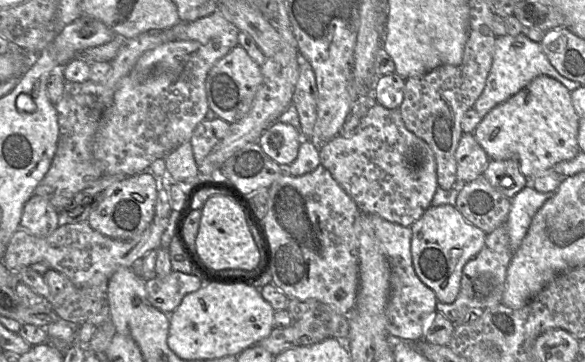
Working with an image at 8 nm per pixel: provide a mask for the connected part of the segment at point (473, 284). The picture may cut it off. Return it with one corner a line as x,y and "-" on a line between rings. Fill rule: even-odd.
500,225
486,235
484,246
480,252
463,267
460,289
455,301
450,304
437,301
436,310
455,325
471,319
487,308
502,303
507,268
513,253
506,226

